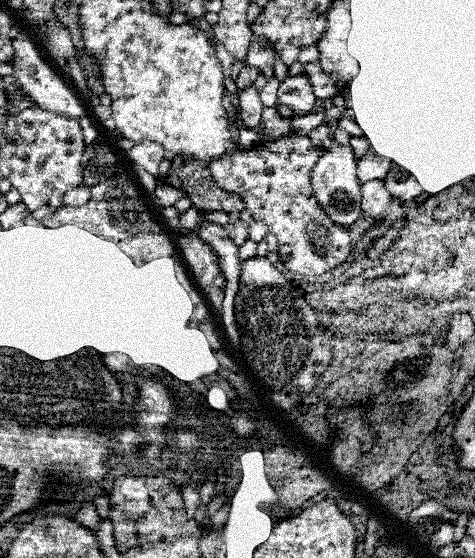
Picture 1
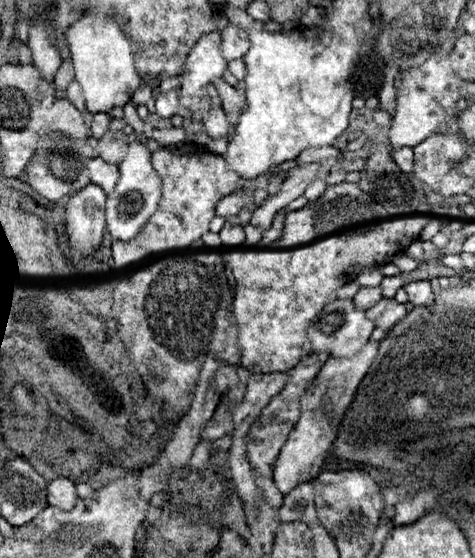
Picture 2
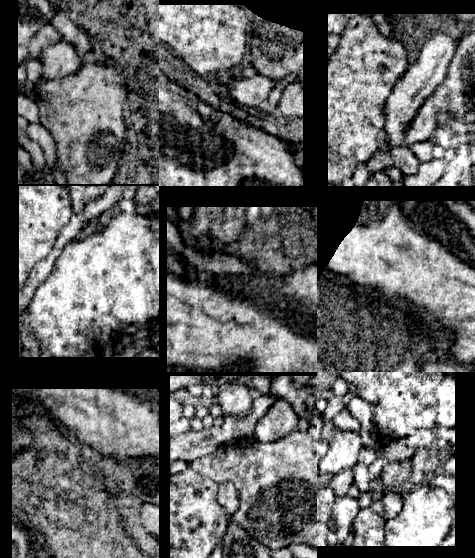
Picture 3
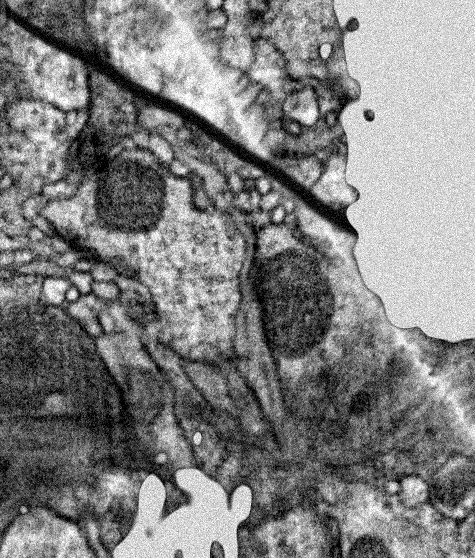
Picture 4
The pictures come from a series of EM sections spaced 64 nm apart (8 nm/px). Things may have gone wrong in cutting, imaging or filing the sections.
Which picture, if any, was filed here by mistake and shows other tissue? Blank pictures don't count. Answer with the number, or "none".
none

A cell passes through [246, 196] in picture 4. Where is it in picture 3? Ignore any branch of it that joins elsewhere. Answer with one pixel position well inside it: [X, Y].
[405, 161]

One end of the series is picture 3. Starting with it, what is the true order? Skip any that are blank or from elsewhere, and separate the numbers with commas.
3, 1, 4, 2

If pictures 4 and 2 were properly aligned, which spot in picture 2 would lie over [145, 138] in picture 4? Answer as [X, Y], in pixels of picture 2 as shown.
[333, 174]

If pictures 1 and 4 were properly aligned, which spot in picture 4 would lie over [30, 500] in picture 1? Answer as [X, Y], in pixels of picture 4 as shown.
[20, 494]

